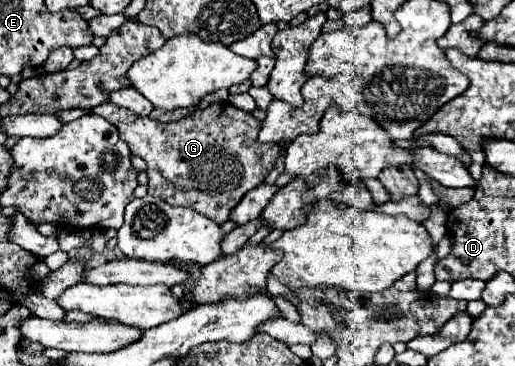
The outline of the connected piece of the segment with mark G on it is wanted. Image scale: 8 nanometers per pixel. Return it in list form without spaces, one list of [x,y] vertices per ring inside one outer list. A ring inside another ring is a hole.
[[[110,102],[96,106],[92,112],[112,122],[120,132],[120,138],[130,146],[130,152],[136,156],[142,156],[148,162],[148,178],[150,178],[148,194],[158,196],[172,206],[194,208],[198,214],[218,224],[224,224],[228,220],[230,210],[242,200],[242,196],[248,190],[264,182],[264,178],[270,174],[270,170],[276,166],[280,158],[278,144],[258,144],[256,138],[258,138],[260,122],[250,112],[238,110],[230,106],[228,102],[216,102],[208,106],[206,110],[198,110],[188,118],[182,118],[178,122],[168,122],[168,124],[160,124],[152,118],[134,116],[130,110],[110,104]]]

